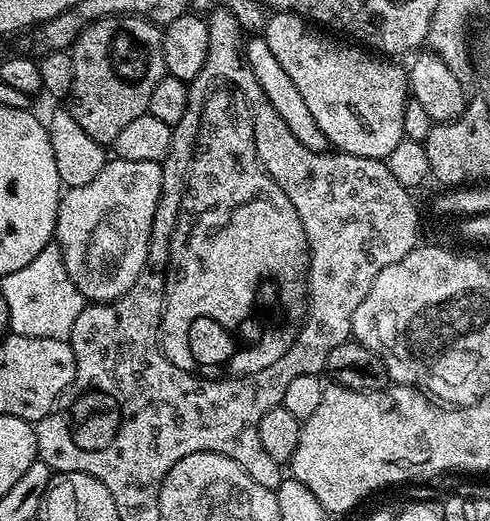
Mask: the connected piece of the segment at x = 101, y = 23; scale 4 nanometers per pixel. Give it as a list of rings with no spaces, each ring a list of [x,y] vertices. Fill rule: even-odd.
[[[105,16],[99,20],[94,20],[83,28],[78,39],[72,45],[70,57],[72,58],[72,90],[68,97],[68,111],[80,122],[81,128],[88,133],[88,138],[96,138],[96,142],[103,146],[113,145],[116,134],[132,122],[132,118],[140,118],[149,113],[148,98],[152,98],[152,90],[156,90],[156,82],[160,82],[162,77],[167,75],[166,63],[164,62],[164,50],[162,49],[163,29],[155,24],[153,20],[145,16]]]

